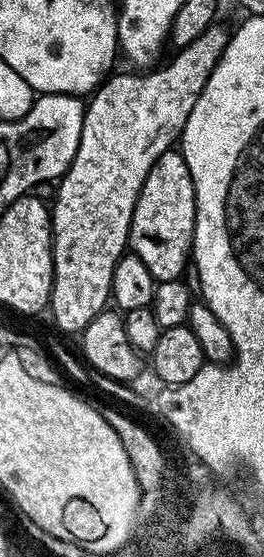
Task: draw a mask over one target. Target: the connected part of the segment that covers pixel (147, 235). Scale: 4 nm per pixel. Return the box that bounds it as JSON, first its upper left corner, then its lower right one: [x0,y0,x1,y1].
[129,149,196,283]

